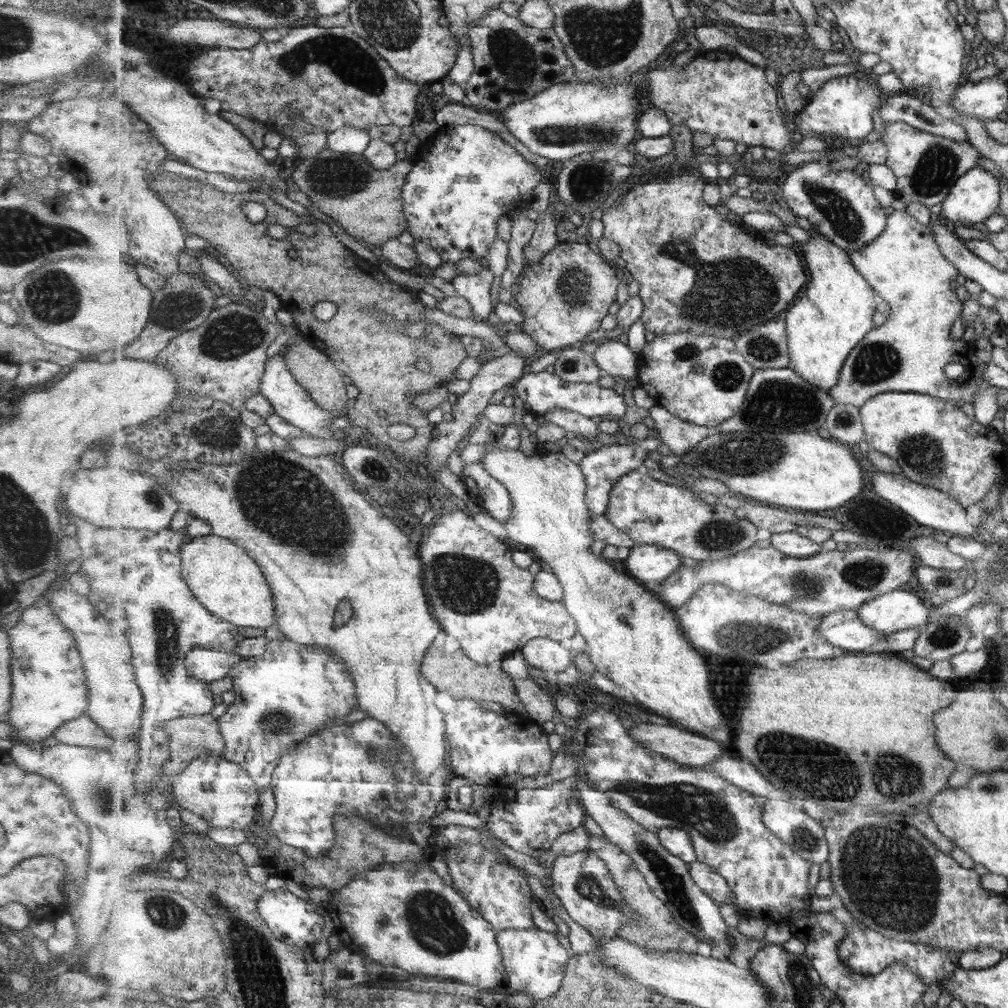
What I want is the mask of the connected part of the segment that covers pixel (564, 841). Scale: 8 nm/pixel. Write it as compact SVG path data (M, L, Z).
M585 826L561 834L561 837L553 843L553 847L543 854L541 865L548 869L554 865L558 856L573 855L582 851L589 850L589 842L591 842L591 833Z

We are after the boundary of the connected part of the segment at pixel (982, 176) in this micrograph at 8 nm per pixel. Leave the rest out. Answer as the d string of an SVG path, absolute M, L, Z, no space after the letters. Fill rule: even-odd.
M976 166L959 178L954 188L951 189L950 195L942 202L942 214L954 224L983 223L987 218L999 212L1001 205L1002 185L1000 180L989 170L985 170L983 166Z

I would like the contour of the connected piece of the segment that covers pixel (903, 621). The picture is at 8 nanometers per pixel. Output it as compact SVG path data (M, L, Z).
M901 589L875 598L859 609L863 624L891 635L927 626L931 614L933 608L927 608L919 595Z

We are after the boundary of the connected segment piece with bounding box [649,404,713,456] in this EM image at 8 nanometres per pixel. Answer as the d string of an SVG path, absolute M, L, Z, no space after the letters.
M657 404L649 408L649 416L654 422L654 429L661 443L677 456L689 453L713 432L712 428L687 422Z

